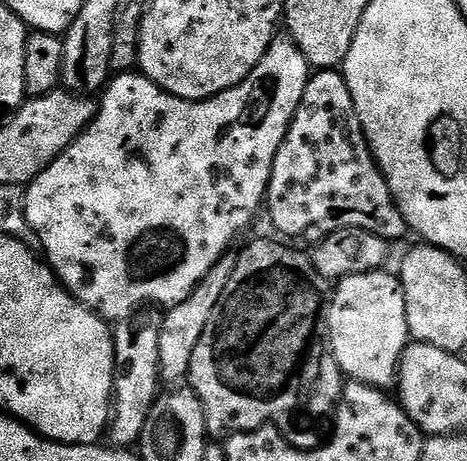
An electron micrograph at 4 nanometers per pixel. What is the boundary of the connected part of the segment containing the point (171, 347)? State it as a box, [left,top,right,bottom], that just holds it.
[156,255,236,383]

